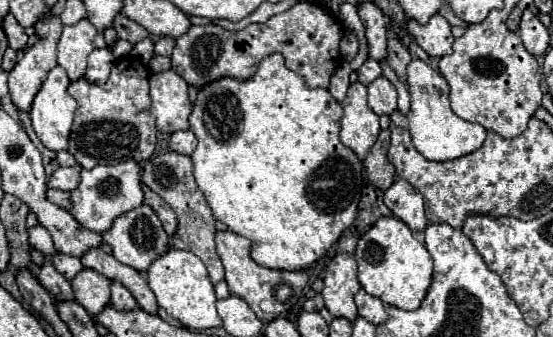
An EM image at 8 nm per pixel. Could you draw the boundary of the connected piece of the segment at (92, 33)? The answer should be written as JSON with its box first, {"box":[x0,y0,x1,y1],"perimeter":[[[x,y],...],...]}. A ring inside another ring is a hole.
{"box":[58,19,108,81],"perimeter":[[[82,19],[76,25],[62,29],[62,37],[58,41],[58,65],[66,69],[70,81],[76,81],[84,75],[86,59],[90,51],[98,47],[108,45],[88,19]]]}

